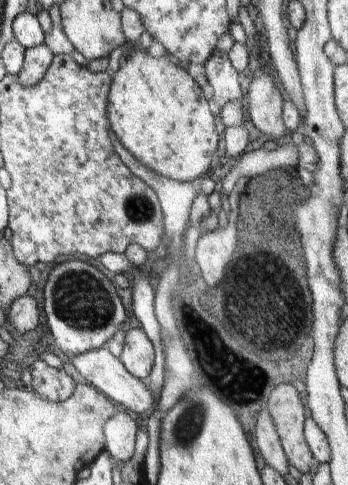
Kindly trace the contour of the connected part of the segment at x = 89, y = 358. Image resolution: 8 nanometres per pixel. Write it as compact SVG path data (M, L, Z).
M103 348L103 350L89 350L83 354L75 354L75 356L69 356L69 362L79 372L79 376L85 380L85 384L95 386L103 396L117 402L125 412L149 414L155 408L155 396L149 392L149 386L145 386L141 380L131 376L123 368L119 358L115 358L109 350Z

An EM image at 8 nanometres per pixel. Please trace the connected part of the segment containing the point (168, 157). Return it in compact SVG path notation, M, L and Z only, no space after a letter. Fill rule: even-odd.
M135 50L133 56L123 58L115 74L111 74L111 88L107 92L107 122L111 132L117 136L117 142L145 168L151 172L181 182L195 184L201 174L215 174L215 162L221 154L221 136L215 130L215 120L209 112L209 104L203 98L199 86L187 76L187 72L169 56L151 58L145 50Z

